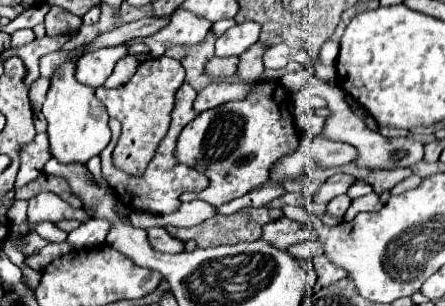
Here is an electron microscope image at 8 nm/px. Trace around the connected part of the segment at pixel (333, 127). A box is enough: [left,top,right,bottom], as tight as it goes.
[317,81,423,169]

